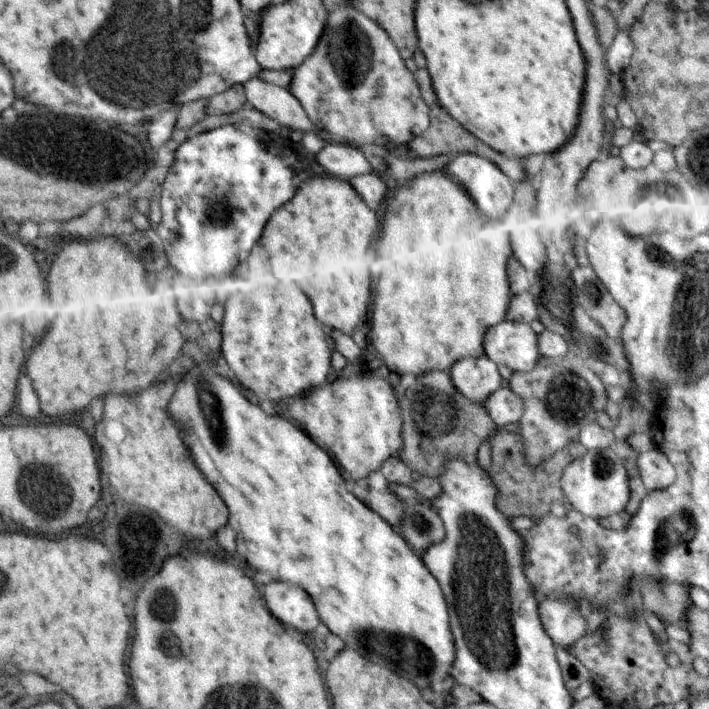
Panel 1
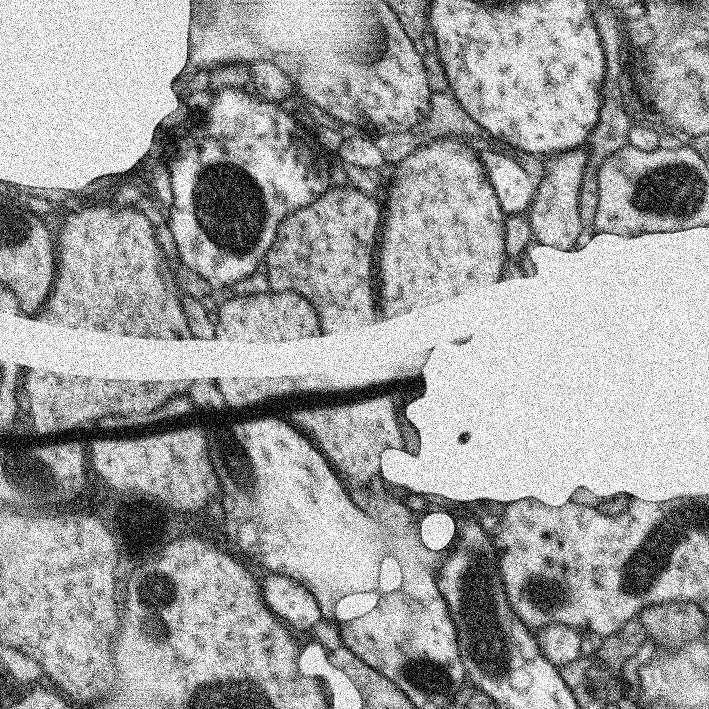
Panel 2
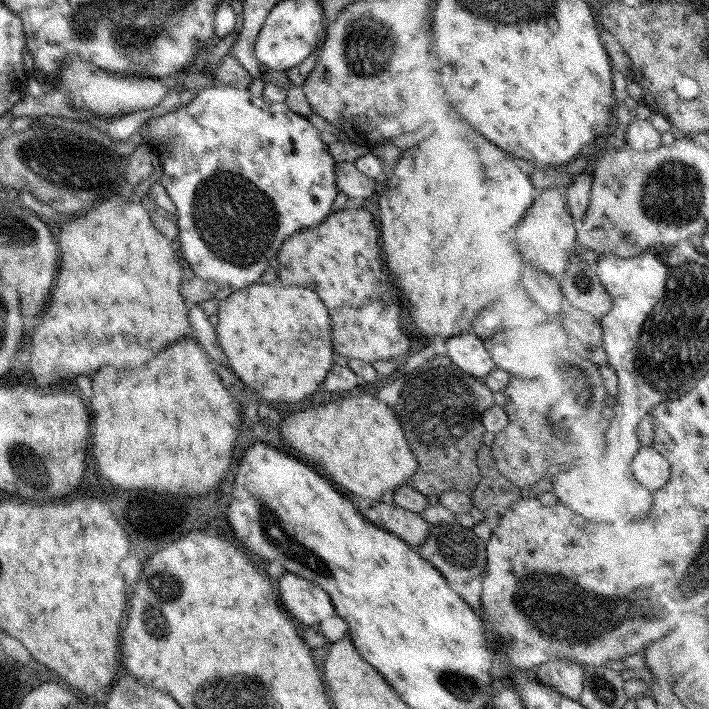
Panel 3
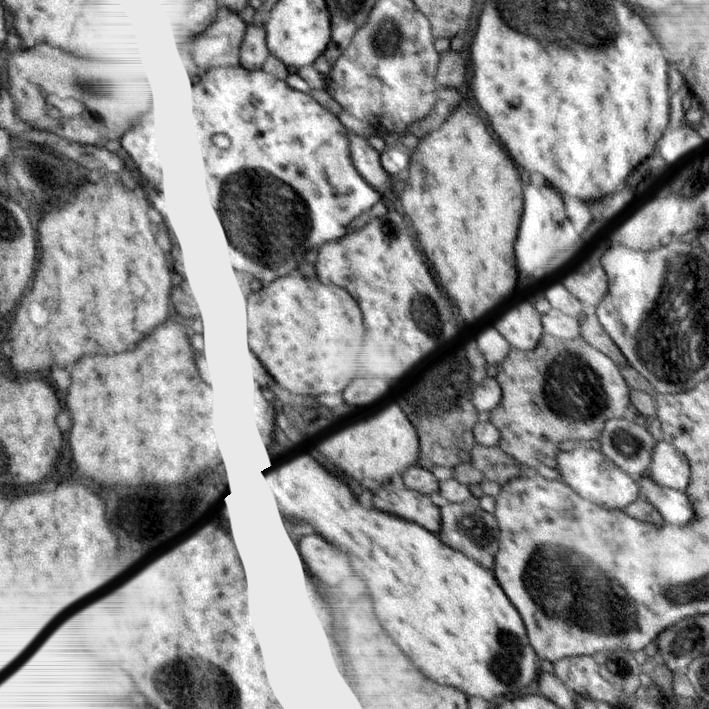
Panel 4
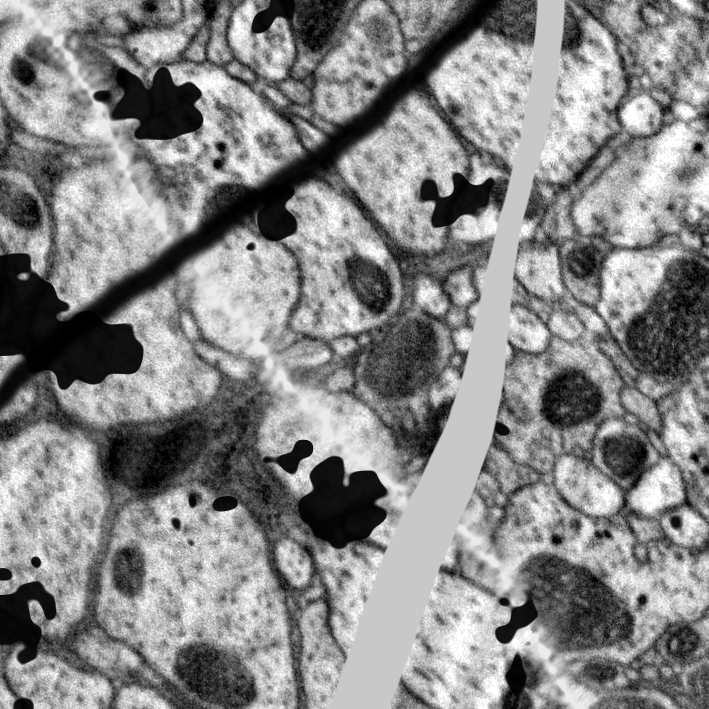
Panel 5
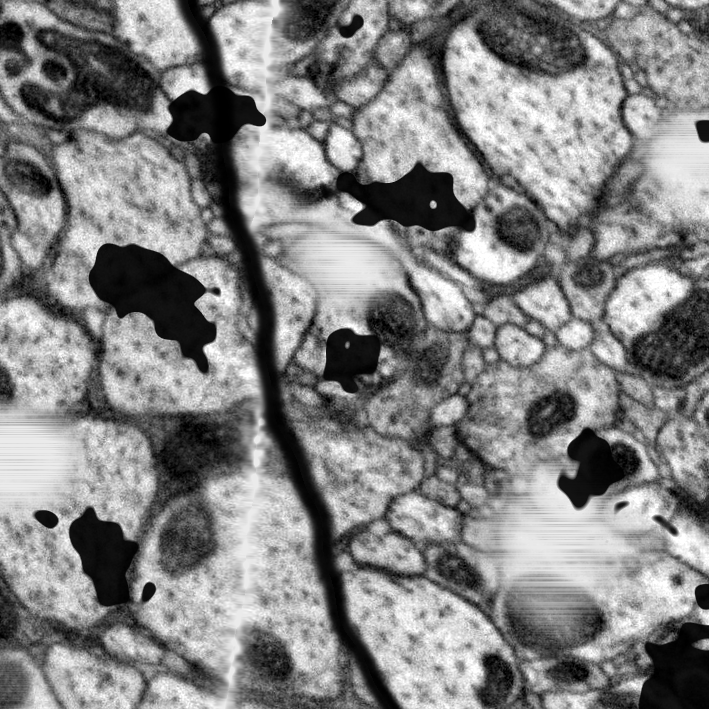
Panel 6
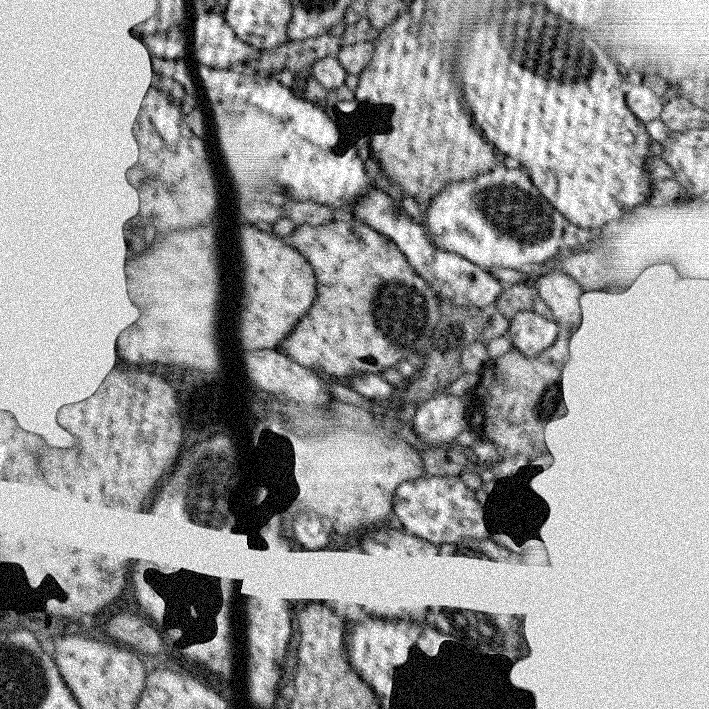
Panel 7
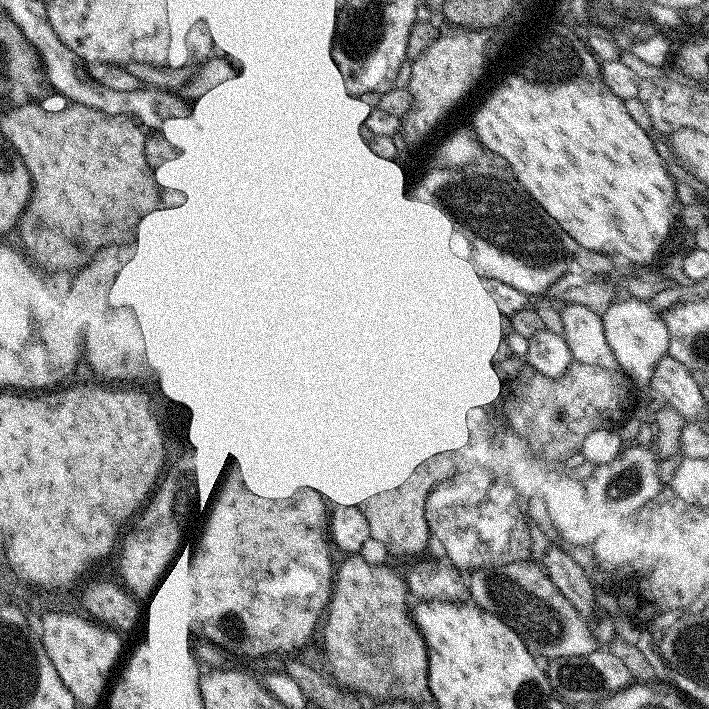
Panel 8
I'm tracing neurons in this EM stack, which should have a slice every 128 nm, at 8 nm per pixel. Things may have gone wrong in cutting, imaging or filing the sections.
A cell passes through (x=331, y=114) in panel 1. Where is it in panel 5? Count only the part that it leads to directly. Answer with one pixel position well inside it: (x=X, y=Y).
(x=362, y=78)

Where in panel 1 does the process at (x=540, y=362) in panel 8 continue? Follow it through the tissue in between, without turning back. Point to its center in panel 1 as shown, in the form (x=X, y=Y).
(x=515, y=346)

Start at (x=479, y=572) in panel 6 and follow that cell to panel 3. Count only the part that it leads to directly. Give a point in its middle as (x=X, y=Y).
(x=456, y=551)

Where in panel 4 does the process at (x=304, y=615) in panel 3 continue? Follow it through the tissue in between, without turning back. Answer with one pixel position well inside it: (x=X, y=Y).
(x=328, y=563)

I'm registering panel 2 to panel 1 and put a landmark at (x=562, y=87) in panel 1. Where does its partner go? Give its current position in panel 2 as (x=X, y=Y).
(x=570, y=76)

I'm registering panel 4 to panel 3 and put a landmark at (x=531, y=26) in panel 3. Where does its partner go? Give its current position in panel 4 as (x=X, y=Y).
(x=575, y=33)

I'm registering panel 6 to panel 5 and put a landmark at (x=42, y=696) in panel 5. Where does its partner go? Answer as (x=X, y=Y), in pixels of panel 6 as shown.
(x=76, y=708)

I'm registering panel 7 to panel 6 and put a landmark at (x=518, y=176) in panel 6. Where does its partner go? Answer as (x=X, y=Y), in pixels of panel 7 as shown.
(x=524, y=161)

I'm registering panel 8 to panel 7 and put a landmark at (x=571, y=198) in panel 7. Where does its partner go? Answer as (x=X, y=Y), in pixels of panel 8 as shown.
(x=572, y=207)

